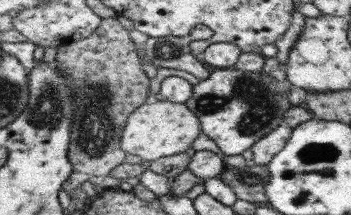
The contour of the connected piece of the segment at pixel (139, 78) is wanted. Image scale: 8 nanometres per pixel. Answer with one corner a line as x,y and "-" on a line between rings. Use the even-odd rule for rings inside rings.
101,18
93,33
79,42
71,42
56,48
56,70
68,80
74,89
71,125
69,125
69,149
67,158
72,166
71,175
61,184
61,190
71,192
93,176
107,177
117,166
125,151
119,148
119,136
123,132
129,114
148,102
149,79
146,78
136,48
128,36
128,30
114,18

